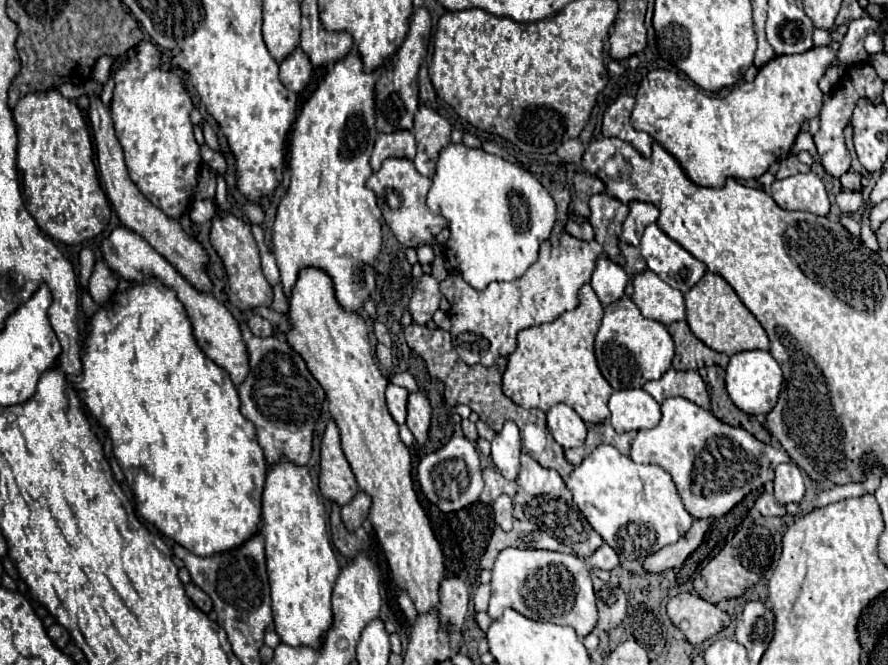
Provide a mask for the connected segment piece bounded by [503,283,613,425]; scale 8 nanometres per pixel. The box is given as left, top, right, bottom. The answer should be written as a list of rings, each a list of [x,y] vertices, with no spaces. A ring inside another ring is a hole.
[[[587,283],[579,291],[579,307],[577,309],[563,313],[559,319],[555,319],[551,323],[541,323],[541,325],[519,331],[519,335],[517,335],[519,345],[517,345],[515,353],[511,353],[507,357],[507,369],[503,373],[503,393],[513,403],[517,403],[525,409],[549,411],[557,403],[565,403],[565,405],[573,407],[579,413],[579,417],[589,425],[603,423],[605,419],[609,419],[611,413],[607,409],[607,399],[611,397],[613,387],[601,375],[601,371],[597,367],[595,351],[593,351],[593,343],[595,343],[595,335],[597,335],[601,317],[603,317],[603,305],[597,299],[593,287]]]

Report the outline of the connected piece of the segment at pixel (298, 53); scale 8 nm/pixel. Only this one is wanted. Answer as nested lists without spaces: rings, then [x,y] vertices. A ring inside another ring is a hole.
[[[297,47],[283,63],[281,63],[281,83],[293,91],[293,93],[301,93],[305,89],[305,85],[309,83],[311,79],[311,73],[313,73],[313,67],[311,67],[311,61],[309,57]]]

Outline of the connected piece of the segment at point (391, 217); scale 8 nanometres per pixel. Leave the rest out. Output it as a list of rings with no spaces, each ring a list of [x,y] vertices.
[[[387,159],[381,165],[381,169],[369,177],[367,187],[375,191],[379,207],[383,209],[383,219],[389,225],[391,233],[397,237],[399,243],[403,243],[407,247],[433,245],[435,237],[447,225],[445,217],[429,213],[425,199],[427,199],[427,191],[431,187],[431,179],[417,173],[413,161],[409,161],[409,159]]]

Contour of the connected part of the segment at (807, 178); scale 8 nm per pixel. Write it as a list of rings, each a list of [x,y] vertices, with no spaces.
[[[797,173],[771,185],[775,203],[789,211],[809,211],[815,215],[829,213],[829,197],[823,181],[813,173]]]

